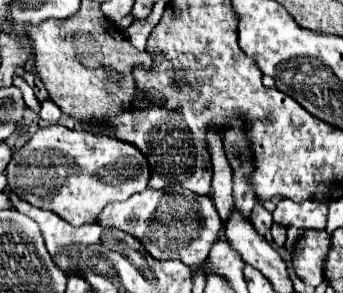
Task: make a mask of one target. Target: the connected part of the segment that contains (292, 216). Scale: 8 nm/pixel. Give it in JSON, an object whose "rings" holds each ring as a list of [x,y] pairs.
{"rings":[[[281,199],[273,211],[273,221],[287,225],[287,249],[291,251],[293,243],[301,237],[303,229],[325,229],[327,207],[317,201],[295,203],[291,199]]]}

